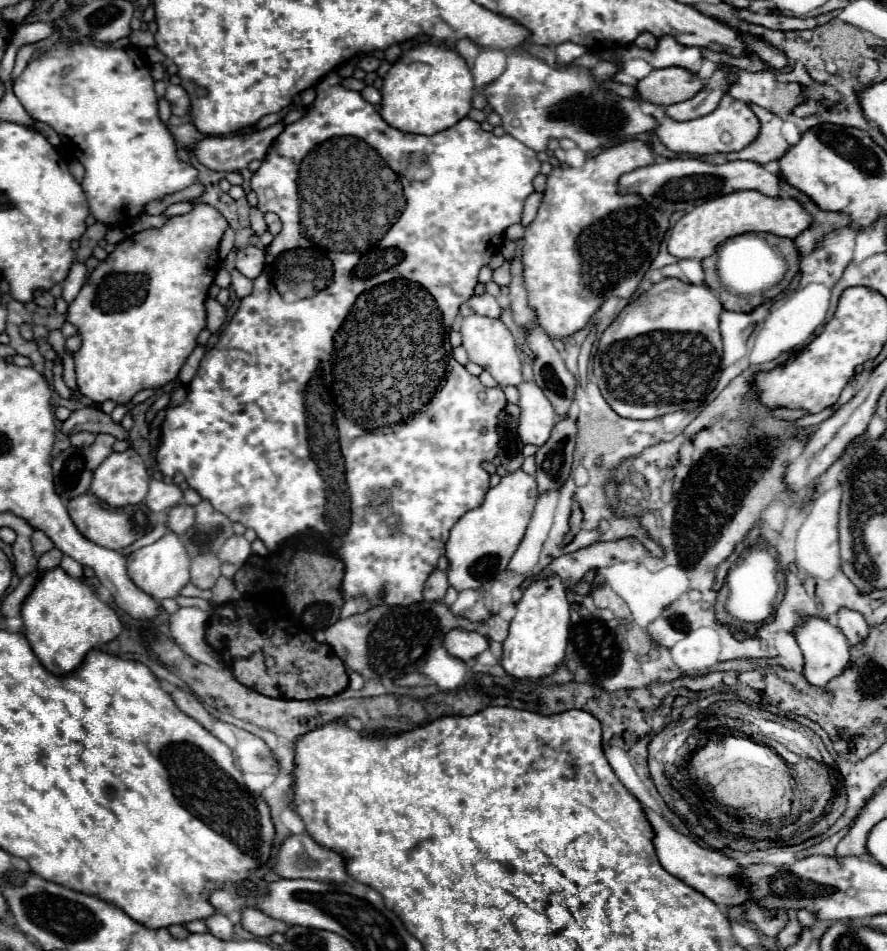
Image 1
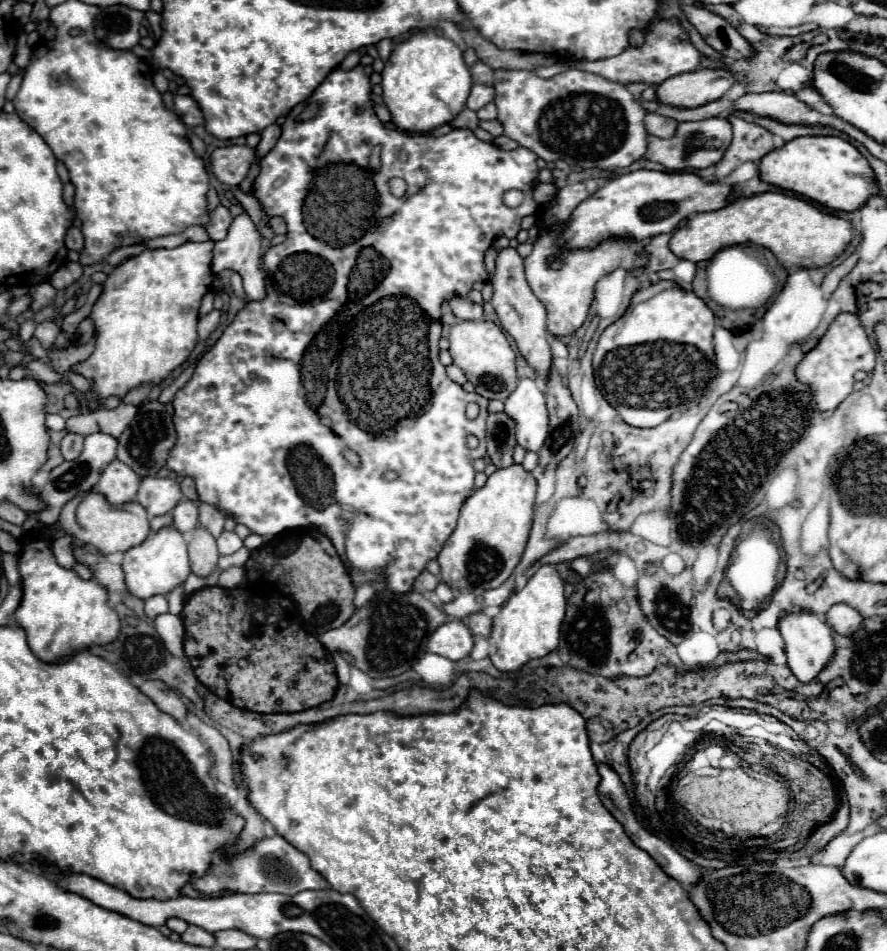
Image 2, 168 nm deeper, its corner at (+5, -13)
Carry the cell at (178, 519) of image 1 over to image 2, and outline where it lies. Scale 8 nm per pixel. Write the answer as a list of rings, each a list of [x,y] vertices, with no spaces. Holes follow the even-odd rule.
[[[181,500],[171,510],[171,516],[173,516],[173,526],[177,530],[181,530],[183,534],[189,532],[189,530],[193,530],[197,526],[197,518],[199,518],[197,502],[193,502],[193,500]]]

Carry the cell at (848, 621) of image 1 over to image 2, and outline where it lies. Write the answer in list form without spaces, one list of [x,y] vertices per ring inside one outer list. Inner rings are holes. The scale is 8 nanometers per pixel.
[[[841,602],[841,604],[835,604],[827,612],[827,622],[839,634],[853,634],[853,630],[857,630],[857,626],[863,622],[863,618],[861,618],[861,614],[853,606]]]

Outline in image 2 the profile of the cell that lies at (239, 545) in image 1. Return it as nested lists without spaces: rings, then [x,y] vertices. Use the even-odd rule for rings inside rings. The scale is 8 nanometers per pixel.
[[[223,530],[221,536],[217,538],[217,546],[219,546],[221,554],[233,554],[233,552],[237,552],[243,546],[243,540],[235,532]]]

